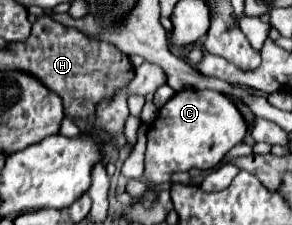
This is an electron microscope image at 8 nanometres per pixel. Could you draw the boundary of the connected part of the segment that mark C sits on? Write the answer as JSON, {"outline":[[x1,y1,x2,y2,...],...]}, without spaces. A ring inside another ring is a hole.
{"outline":[[186,89,174,93,174,97,158,111,156,119,146,131,146,171,144,179,158,185,170,179,176,171,188,171,192,167,212,169,220,159,238,143,242,143,248,127,232,97,212,89]]}

